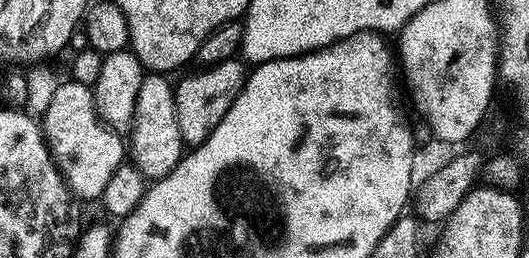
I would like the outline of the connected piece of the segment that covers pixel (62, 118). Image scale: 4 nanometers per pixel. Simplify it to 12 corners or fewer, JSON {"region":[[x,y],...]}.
{"region":[[65,79],[42,117],[73,197],[99,201],[126,144]]}

